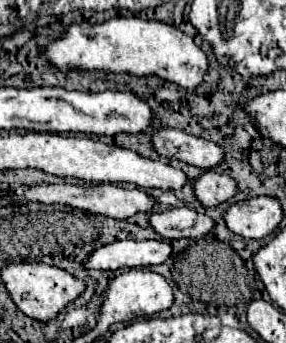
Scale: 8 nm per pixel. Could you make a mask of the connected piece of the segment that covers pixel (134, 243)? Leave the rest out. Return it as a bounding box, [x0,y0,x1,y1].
[84,240,172,270]

